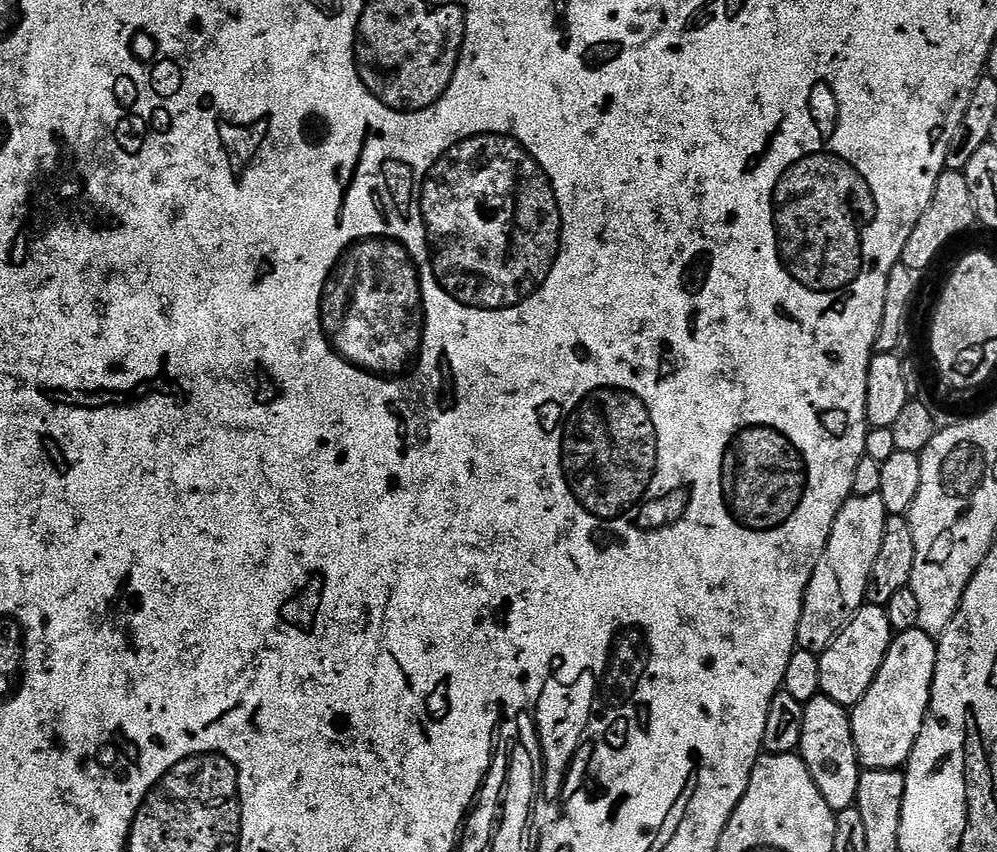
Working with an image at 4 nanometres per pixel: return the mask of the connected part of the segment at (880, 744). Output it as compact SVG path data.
M920 627L893 635L886 658L866 694L851 709L852 737L864 768L903 769L922 730L932 693L937 641Z

